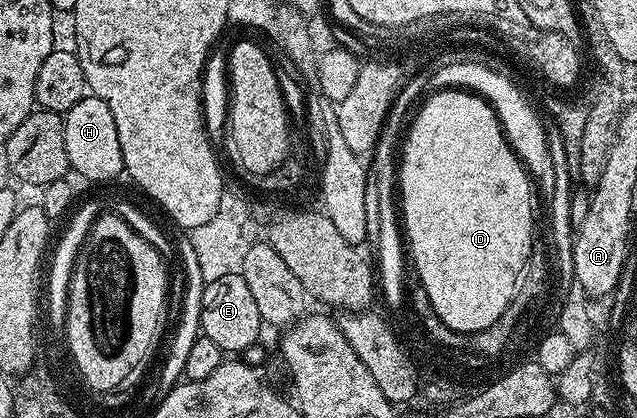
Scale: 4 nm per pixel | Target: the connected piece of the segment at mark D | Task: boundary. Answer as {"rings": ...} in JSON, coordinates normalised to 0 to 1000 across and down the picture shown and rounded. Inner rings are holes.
{"rings":[[[727,211],[688,215],[673,222],[664,237],[664,249],[666,256],[659,266],[658,261],[651,266],[639,304],[637,328],[631,340],[631,376],[625,388],[625,474],[630,486],[634,481],[631,541],[637,553],[645,624],[653,624],[653,646],[659,653],[658,682],[669,689],[669,708],[675,708],[675,727],[681,746],[706,787],[717,789],[721,799],[741,799],[754,780],[766,780],[766,770],[777,766],[779,751],[791,742],[791,722],[797,722],[804,703],[804,665],[810,665],[816,646],[816,627],[823,627],[823,598],[829,598],[829,538],[819,529],[819,517],[826,507],[826,459],[832,452],[832,419],[824,407],[823,390],[812,378],[804,352],[799,349],[797,333],[785,306],[785,289],[779,285],[777,263],[754,227]]]}

